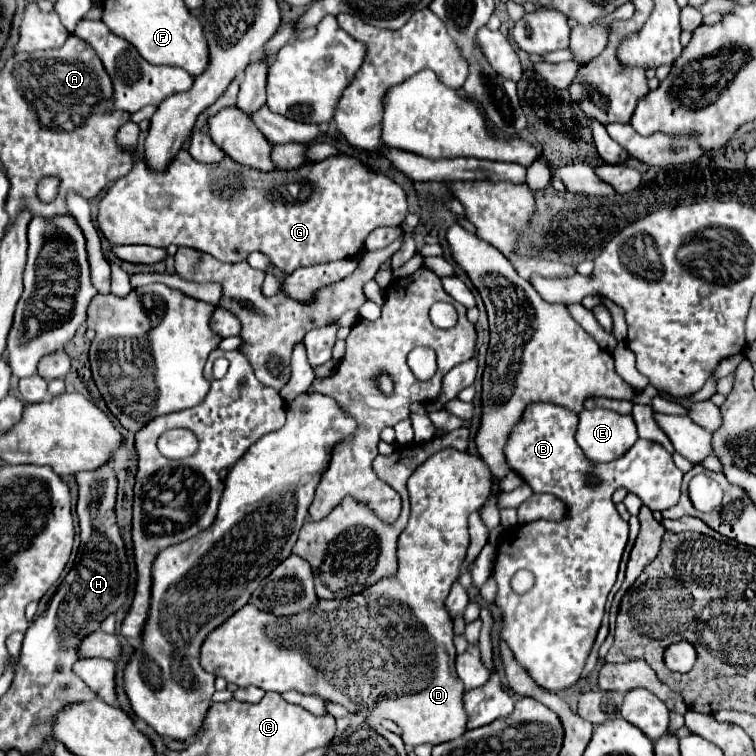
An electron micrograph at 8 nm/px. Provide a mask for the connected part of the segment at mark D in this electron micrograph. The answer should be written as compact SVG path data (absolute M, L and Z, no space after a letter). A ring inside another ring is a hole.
M442 449L438 453L434 453L428 461L424 461L408 479L408 493L410 493L410 505L412 505L412 511L410 511L410 519L408 519L408 525L406 529L400 533L398 537L398 575L396 577L390 577L388 581L380 581L380 585L374 585L372 589L366 589L362 595L356 595L352 599L338 599L338 601L318 601L316 603L316 609L312 609L312 613L302 613L300 617L272 617L270 613L260 613L252 603L248 603L244 609L236 611L224 625L220 625L220 629L216 629L214 633L210 633L208 641L204 641L202 645L202 655L200 655L200 663L202 667L216 675L216 677L224 677L228 683L234 683L238 687L260 687L264 691L276 691L276 693L286 693L286 691L298 691L298 693L304 693L304 695L318 695L326 701L332 701L332 703L338 703L342 707L346 707L350 713L356 713L360 709L360 701L374 701L374 705L370 709L366 709L366 713L370 715L376 715L376 717L384 717L384 719L390 719L394 721L400 729L402 729L402 737L404 737L404 743L406 745L420 745L420 743L430 743L430 745L438 745L438 743L444 743L444 741L450 741L450 739L456 739L464 733L464 727L466 727L466 713L464 713L464 707L462 707L462 693L464 693L464 685L460 685L460 679L456 677L456 671L454 671L454 659L456 659L456 651L454 651L454 643L452 643L452 621L444 609L444 599L448 597L450 593L450 587L452 583L456 581L456 577L460 575L460 569L462 569L462 563L466 561L466 551L468 551L468 545L470 545L470 535L468 535L468 517L470 513L478 511L484 501L488 499L488 493L490 493L490 469L488 465L482 461L480 455L472 455L472 453L466 453L466 451L458 451L458 449ZM328 615L336 615L336 655L334 655L334 661L328 659L328 655L322 655L322 651L326 651L326 641L328 639L322 639L320 637L320 631L322 627L326 627L328 623ZM300 635L304 635L304 643L300 645ZM366 655L384 655L384 671L378 671L382 667L374 667L374 663L366 661ZM382 677L392 677L392 681L400 681L400 687L406 687L404 691L406 693L400 693L400 695L392 695L392 693L382 693L376 691L376 683L378 681L388 681L388 679L382 679Z

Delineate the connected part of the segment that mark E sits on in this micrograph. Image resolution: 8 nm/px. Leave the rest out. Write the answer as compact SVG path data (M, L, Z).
M592 409L592 411L580 413L576 443L582 447L586 459L592 463L604 463L604 461L612 461L612 459L620 457L636 443L636 439L638 439L638 433L636 433L632 415L620 415L620 413L608 411L608 409Z

